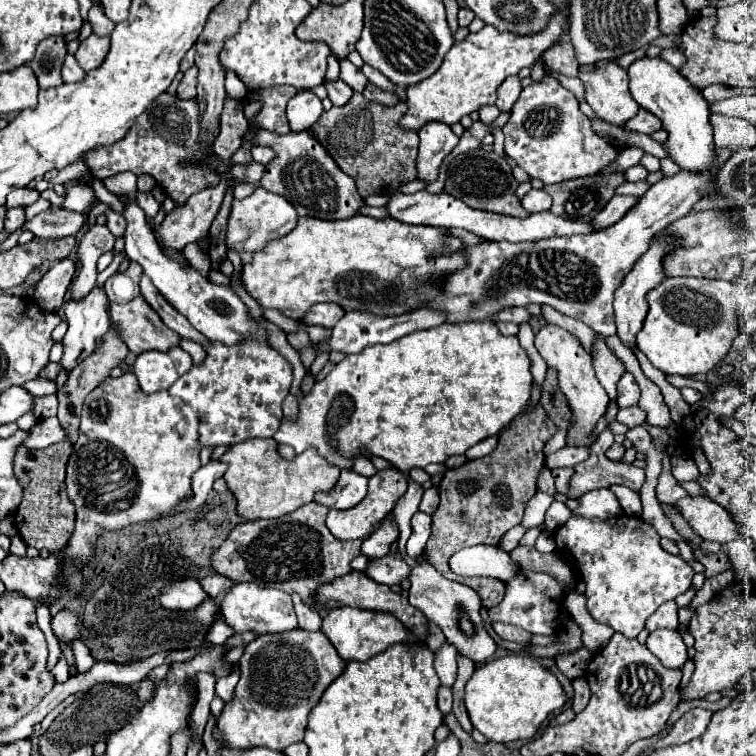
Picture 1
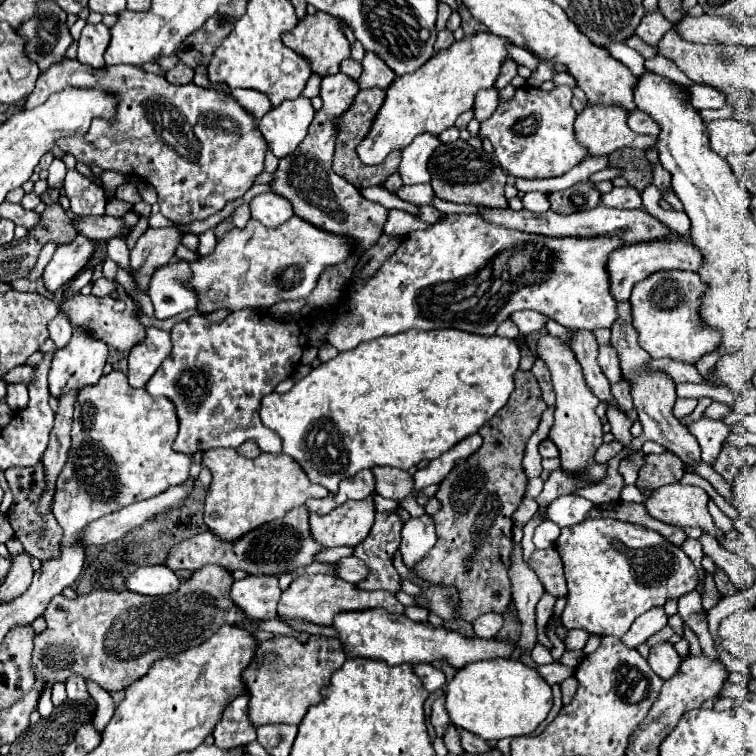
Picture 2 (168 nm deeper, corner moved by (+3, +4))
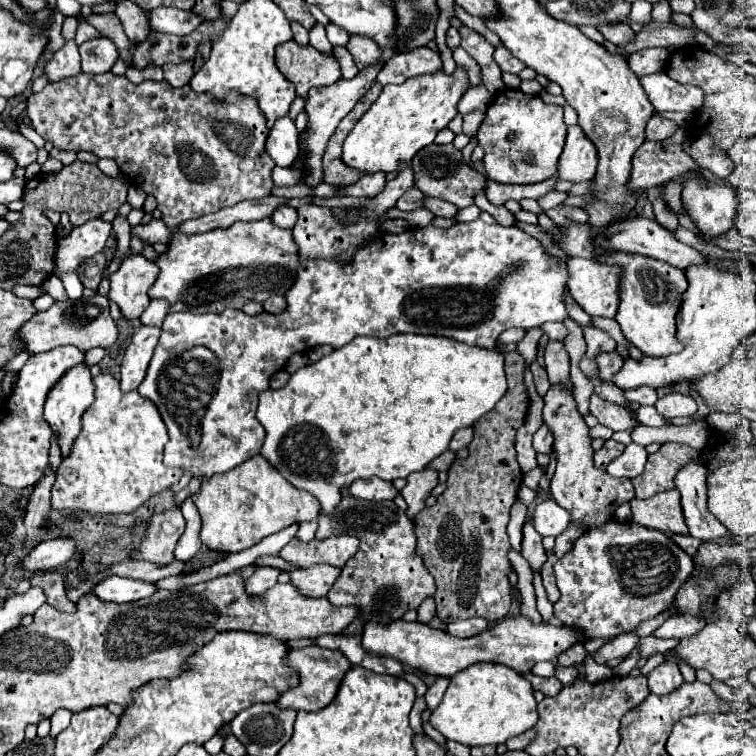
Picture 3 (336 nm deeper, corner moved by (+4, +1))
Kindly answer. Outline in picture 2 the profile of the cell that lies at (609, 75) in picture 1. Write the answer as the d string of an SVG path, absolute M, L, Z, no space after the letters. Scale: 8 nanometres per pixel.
M592 104L576 118L576 136L592 156L606 156L624 146L640 150L654 146L657 137L634 134L626 124L626 116L624 108Z

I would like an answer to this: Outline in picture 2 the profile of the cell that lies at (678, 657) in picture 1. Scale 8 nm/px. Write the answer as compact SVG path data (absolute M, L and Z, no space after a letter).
M658 642L656 646L650 648L650 656L648 656L648 662L650 662L650 668L664 680L672 678L680 666L680 656L674 648L674 644L670 642Z

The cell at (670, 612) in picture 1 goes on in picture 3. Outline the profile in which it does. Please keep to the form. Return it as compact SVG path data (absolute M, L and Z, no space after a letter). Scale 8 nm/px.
M627 633L627 635L617 635L617 639L607 641L603 647L599 647L595 653L591 653L593 661L599 665L607 665L607 661L629 655L635 645L637 645L637 635L635 633Z

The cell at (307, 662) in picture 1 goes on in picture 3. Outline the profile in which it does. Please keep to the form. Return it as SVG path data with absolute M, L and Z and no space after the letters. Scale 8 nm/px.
M317 645L305 647L305 649L291 649L291 651L287 653L285 661L287 661L293 669L299 671L299 685L293 687L293 689L289 689L289 691L285 691L285 693L279 697L277 705L283 707L283 709L291 707L291 709L295 709L295 711L317 711L317 709L327 707L327 705L335 699L337 689L339 689L339 685L341 685L345 673L353 667L341 653L337 653L337 651L327 651L327 649L321 649L321 647L317 647Z

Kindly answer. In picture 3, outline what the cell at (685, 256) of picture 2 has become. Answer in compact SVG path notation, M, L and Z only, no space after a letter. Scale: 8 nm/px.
M567 257L567 271L567 291L591 319L615 317L619 307L619 267Z

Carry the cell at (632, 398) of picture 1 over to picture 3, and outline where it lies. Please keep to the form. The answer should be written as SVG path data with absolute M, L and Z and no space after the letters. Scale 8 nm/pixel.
M593 323L587 327L581 327L581 329L583 329L585 343L587 343L587 355L597 357L601 351L613 351L615 349L617 343L603 329L595 327Z

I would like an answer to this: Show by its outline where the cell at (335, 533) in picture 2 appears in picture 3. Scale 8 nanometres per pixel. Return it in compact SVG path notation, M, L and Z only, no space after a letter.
M339 535L331 537L325 541L309 541L309 543L299 543L299 539L291 539L279 553L281 559L287 563L305 569L311 565L333 565L333 567L343 567L347 559L351 559L359 549L359 539L351 535Z

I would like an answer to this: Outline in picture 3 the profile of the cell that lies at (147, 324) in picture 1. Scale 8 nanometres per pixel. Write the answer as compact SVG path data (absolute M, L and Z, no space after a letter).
M95 293L93 297L81 297L77 301L55 301L51 309L37 313L23 323L17 331L17 337L29 355L51 351L61 345L75 345L85 353L93 347L111 349L117 341L117 325L109 315L109 299Z

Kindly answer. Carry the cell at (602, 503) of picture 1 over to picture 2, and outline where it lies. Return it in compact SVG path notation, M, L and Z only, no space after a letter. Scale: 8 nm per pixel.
M568 494L568 496L560 496L556 498L548 510L546 510L546 518L556 522L558 526L574 526L578 522L582 522L588 512L594 508L594 502L590 502L584 496L578 494Z

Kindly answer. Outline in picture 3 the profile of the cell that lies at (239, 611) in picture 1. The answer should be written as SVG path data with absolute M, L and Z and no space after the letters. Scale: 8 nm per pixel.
M257 567L255 573L245 581L245 589L249 595L263 595L269 587L277 583L281 569L279 567Z

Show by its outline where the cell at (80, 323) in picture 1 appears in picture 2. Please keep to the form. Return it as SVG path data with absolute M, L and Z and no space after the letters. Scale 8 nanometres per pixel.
M76 328L72 332L70 342L64 348L60 348L52 358L52 366L50 366L50 372L48 372L50 394L60 398L62 394L66 394L74 388L84 388L84 386L96 384L102 376L106 356L108 356L108 346L100 338L92 336L92 332L88 332L86 328Z

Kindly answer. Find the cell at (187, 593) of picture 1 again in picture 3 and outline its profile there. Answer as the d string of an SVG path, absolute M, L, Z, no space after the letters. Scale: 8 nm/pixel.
M107 577L103 583L99 583L93 589L93 595L103 603L129 603L139 601L143 597L153 595L157 589L151 583L139 583L135 579L123 579L123 577Z

